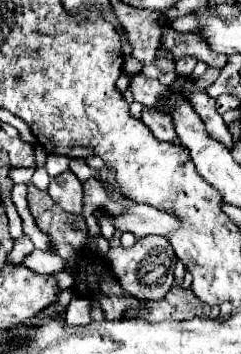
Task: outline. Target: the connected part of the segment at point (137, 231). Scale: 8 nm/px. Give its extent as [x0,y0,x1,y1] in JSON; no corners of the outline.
[115,205,177,239]

